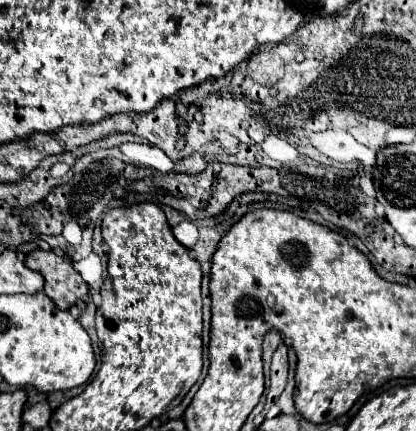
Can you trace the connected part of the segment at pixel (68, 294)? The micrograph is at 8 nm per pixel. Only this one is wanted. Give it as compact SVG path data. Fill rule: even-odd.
M35 249L25 257L25 265L29 269L39 271L45 277L43 293L59 309L69 309L79 299L83 299L89 291L87 283L73 269L73 265L63 257L57 257L53 251Z

